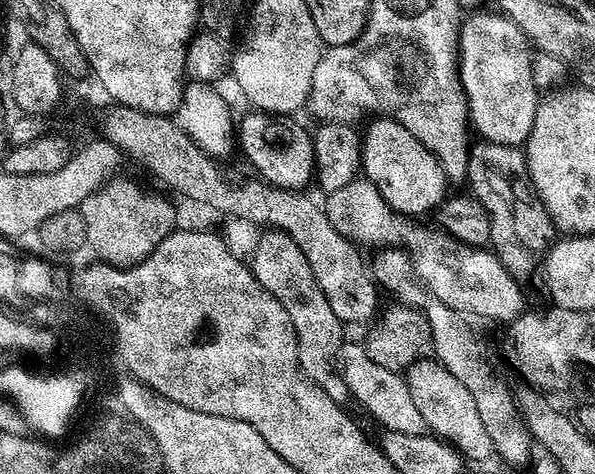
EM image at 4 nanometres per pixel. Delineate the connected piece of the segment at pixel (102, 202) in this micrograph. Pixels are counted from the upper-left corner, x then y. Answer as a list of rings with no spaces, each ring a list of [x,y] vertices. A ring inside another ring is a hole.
[[[115,177],[85,199],[80,208],[86,226],[86,242],[103,263],[135,267],[153,254],[156,245],[175,230],[174,207],[162,195],[145,191],[130,179]]]

